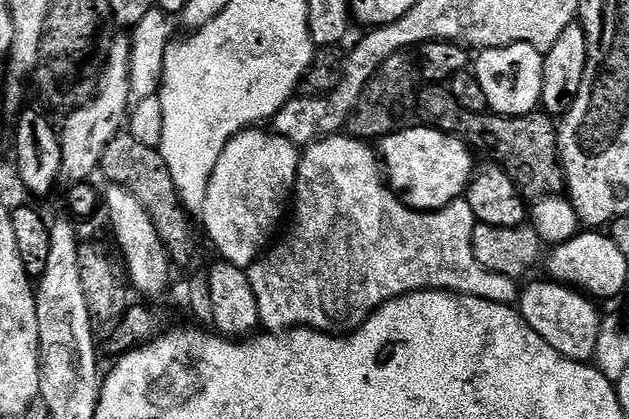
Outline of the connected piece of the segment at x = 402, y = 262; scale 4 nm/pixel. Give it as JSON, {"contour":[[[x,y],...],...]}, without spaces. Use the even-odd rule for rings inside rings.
{"contour":[[[337,135],[315,141],[301,152],[288,234],[281,236],[246,270],[250,287],[254,287],[254,299],[258,299],[261,326],[277,335],[301,327],[333,335],[351,335],[388,301],[405,293],[421,293],[424,289],[465,293],[467,297],[515,306],[517,282],[488,272],[474,259],[472,236],[478,222],[474,211],[470,211],[470,203],[461,199],[441,209],[411,209],[389,189],[377,150],[368,145],[371,144],[359,137]]]}

